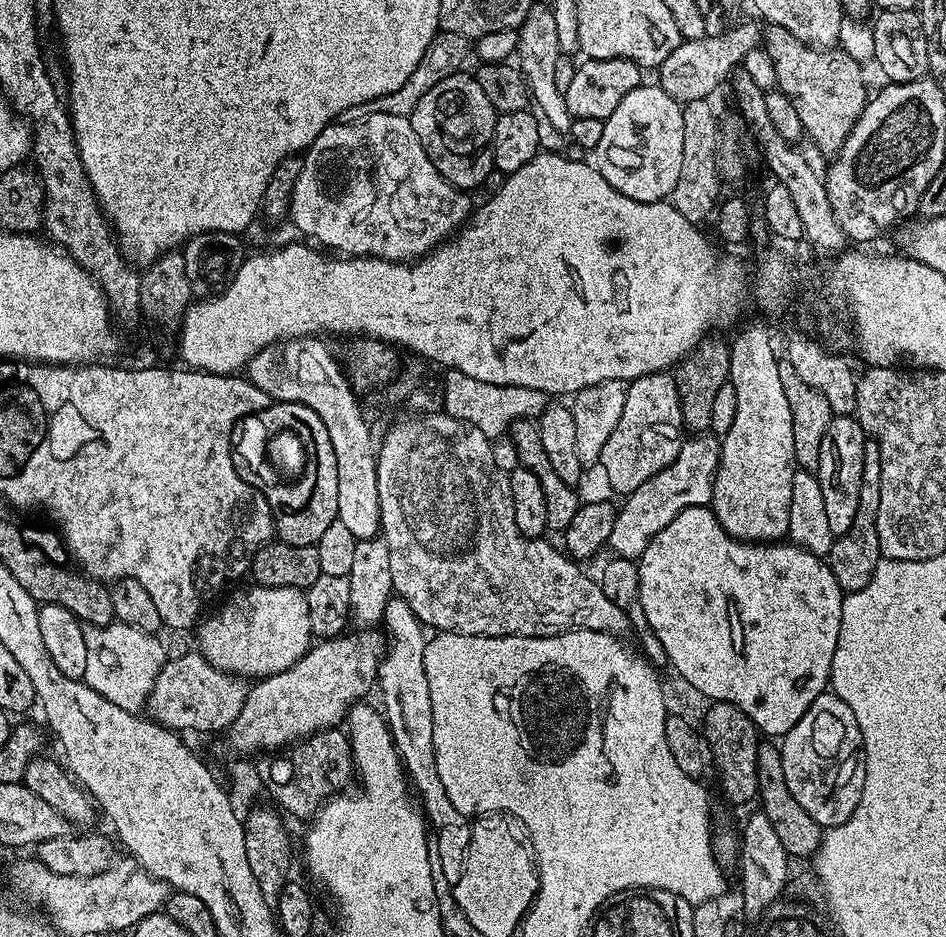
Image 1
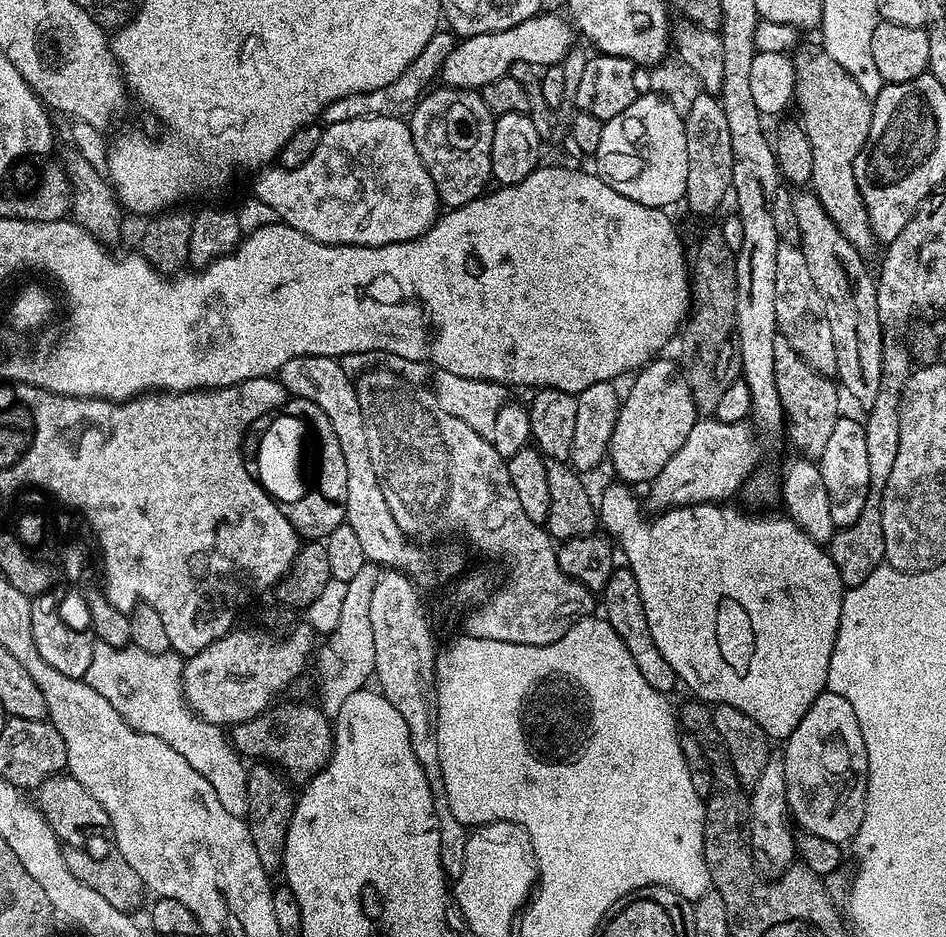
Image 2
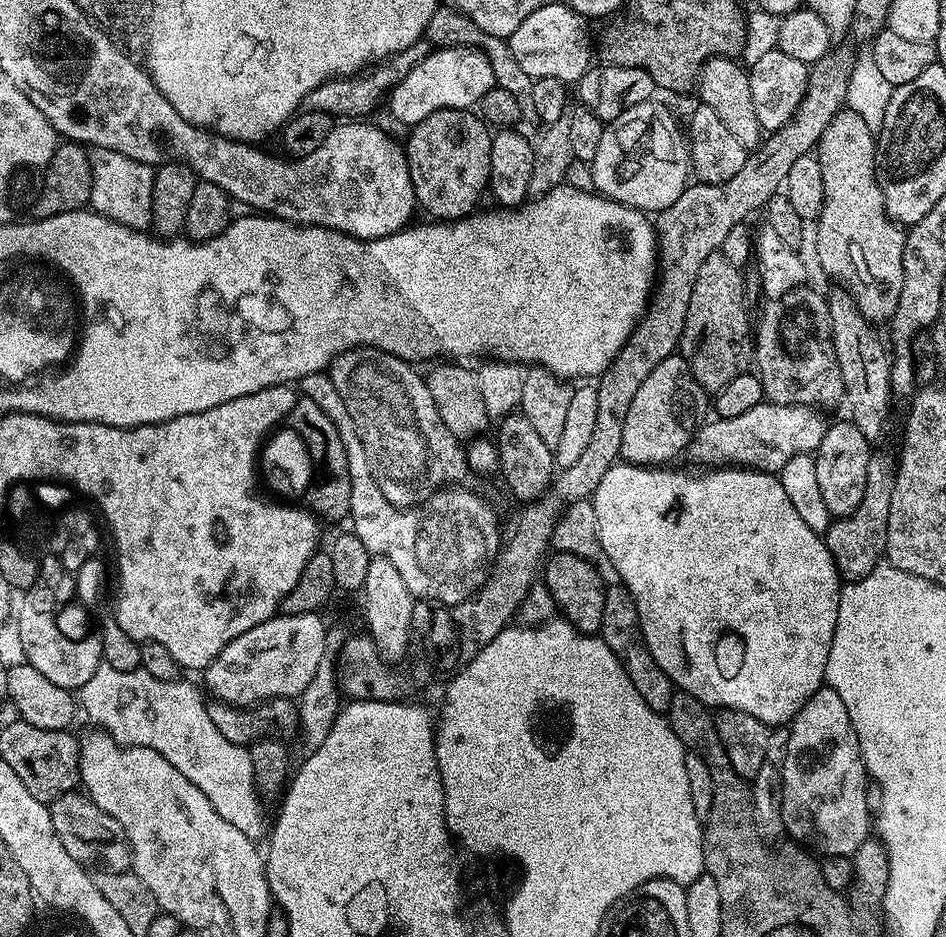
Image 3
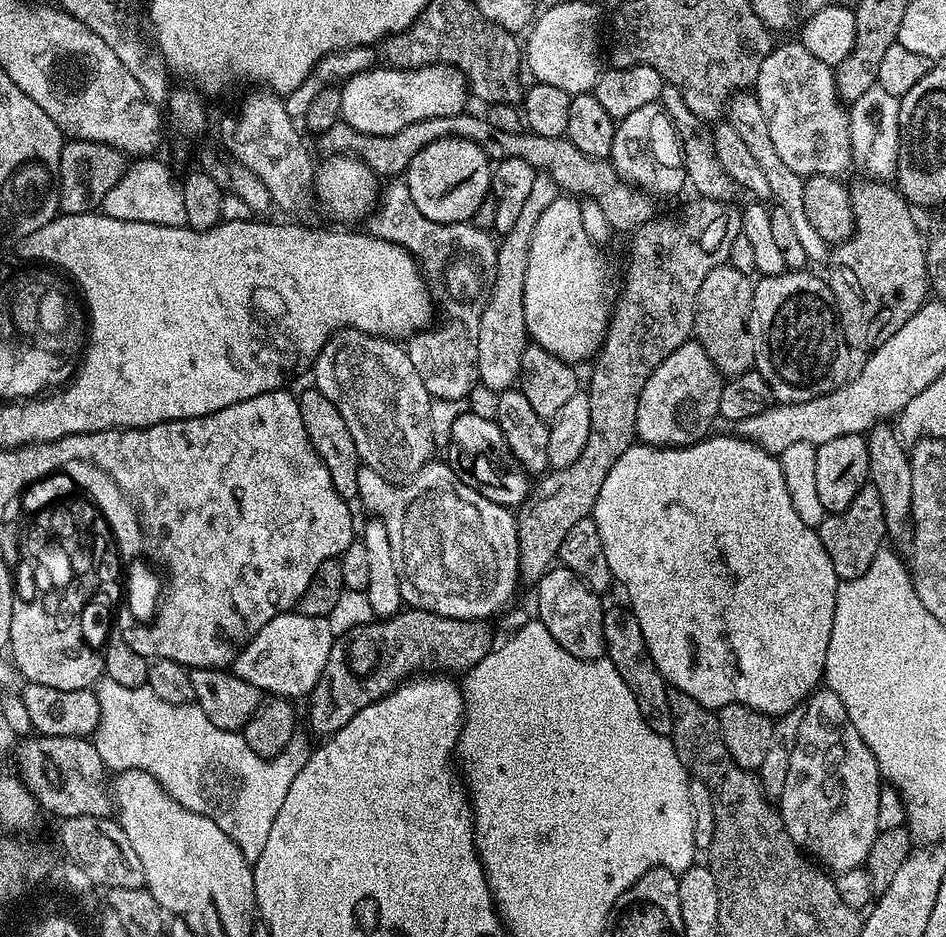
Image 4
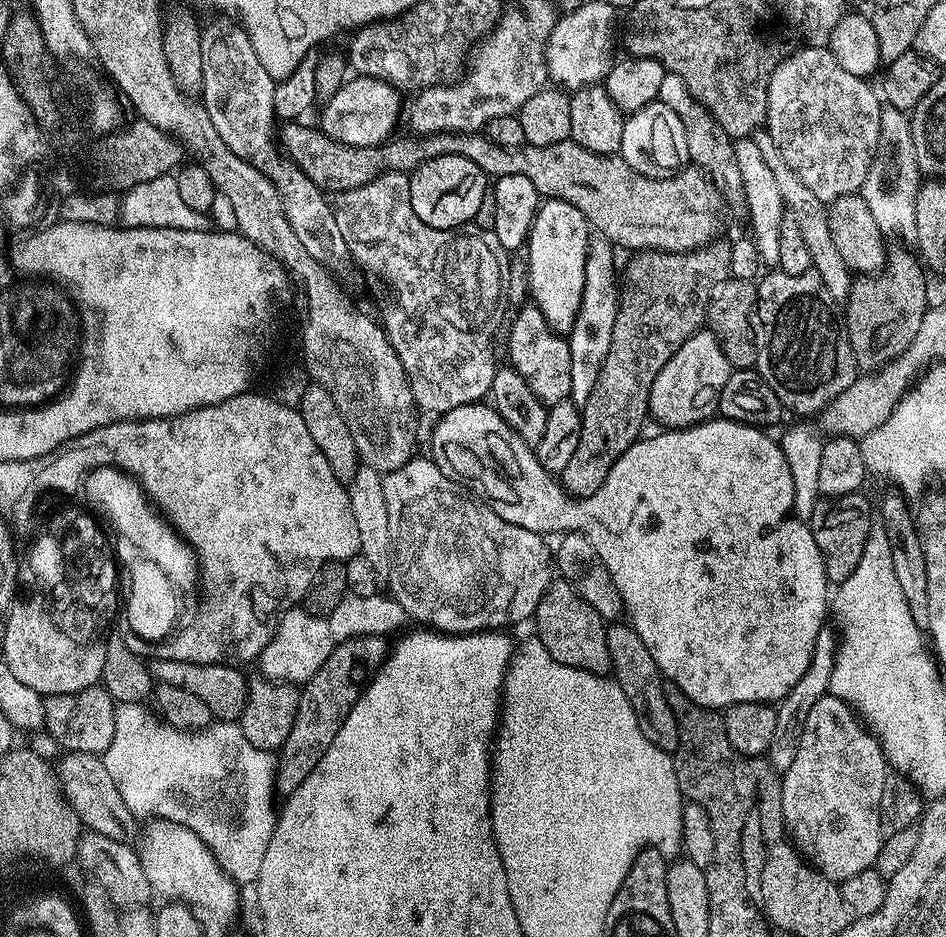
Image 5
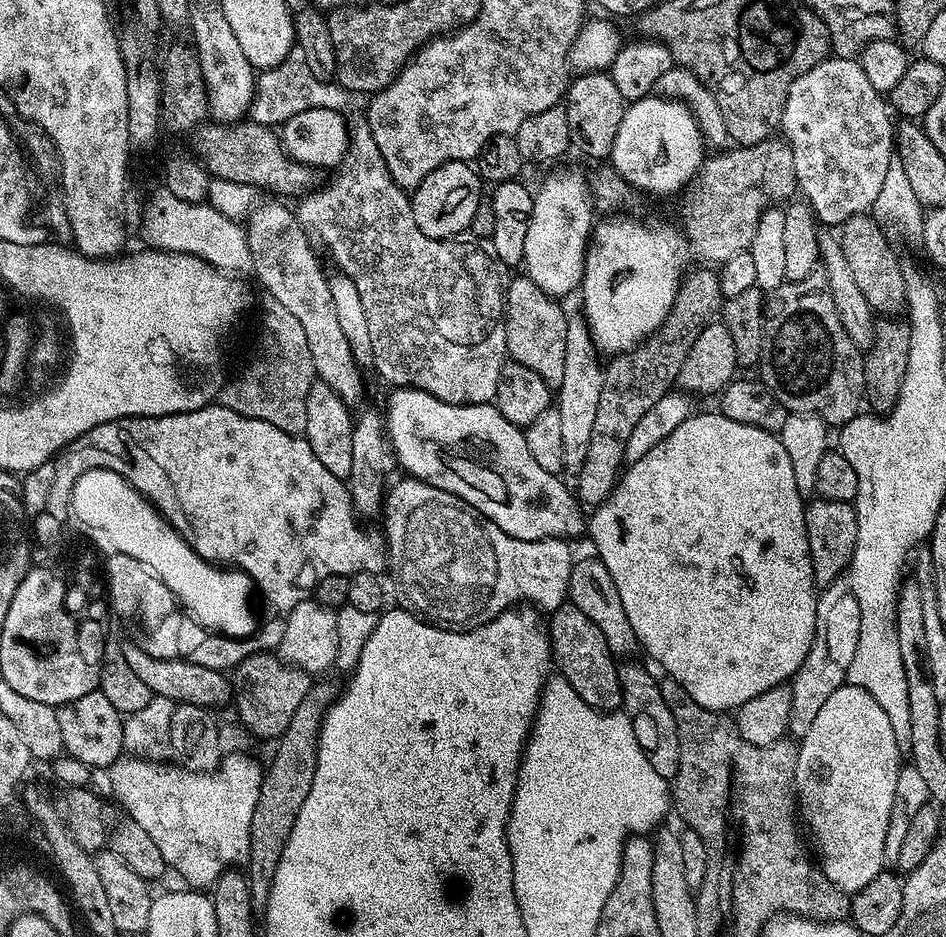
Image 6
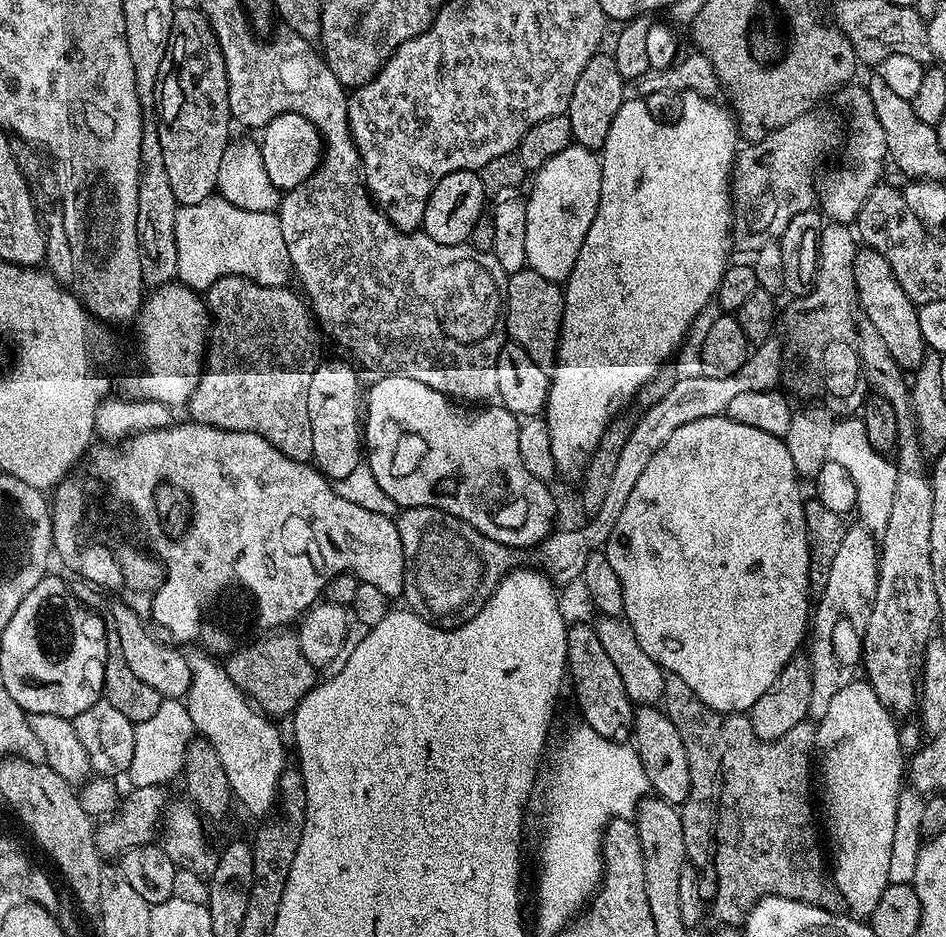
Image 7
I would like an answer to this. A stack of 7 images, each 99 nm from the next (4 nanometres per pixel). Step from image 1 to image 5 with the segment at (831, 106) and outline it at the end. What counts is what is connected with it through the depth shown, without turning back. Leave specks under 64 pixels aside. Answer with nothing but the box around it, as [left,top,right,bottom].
[846,247,930,373]

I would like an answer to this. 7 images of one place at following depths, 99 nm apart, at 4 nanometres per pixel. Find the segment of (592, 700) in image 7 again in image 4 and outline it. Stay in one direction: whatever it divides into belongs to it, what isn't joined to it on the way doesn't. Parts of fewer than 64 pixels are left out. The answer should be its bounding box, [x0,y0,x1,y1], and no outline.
[534,566,605,660]

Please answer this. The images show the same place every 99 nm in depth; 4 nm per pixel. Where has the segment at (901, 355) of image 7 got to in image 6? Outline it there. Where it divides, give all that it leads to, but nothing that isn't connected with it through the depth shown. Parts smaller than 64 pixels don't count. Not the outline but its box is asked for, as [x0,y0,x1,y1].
[839,214,908,318]

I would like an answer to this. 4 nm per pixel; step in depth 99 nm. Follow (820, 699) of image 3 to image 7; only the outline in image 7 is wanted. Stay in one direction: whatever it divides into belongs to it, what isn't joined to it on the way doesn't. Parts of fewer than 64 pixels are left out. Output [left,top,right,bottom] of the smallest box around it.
[815,678,906,918]

